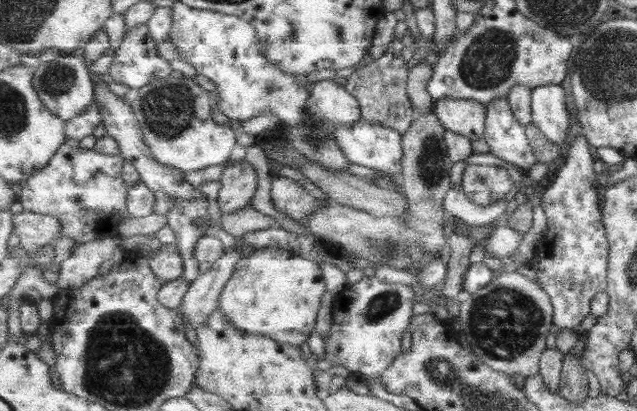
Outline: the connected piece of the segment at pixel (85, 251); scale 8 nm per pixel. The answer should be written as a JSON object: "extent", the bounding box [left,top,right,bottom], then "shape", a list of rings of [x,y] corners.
{"extent":[56,236,123,290],"shape":[[[108,236],[87,244],[75,245],[71,254],[60,262],[56,284],[62,290],[79,289],[97,277],[102,263],[119,261],[123,254],[121,237]]]}

